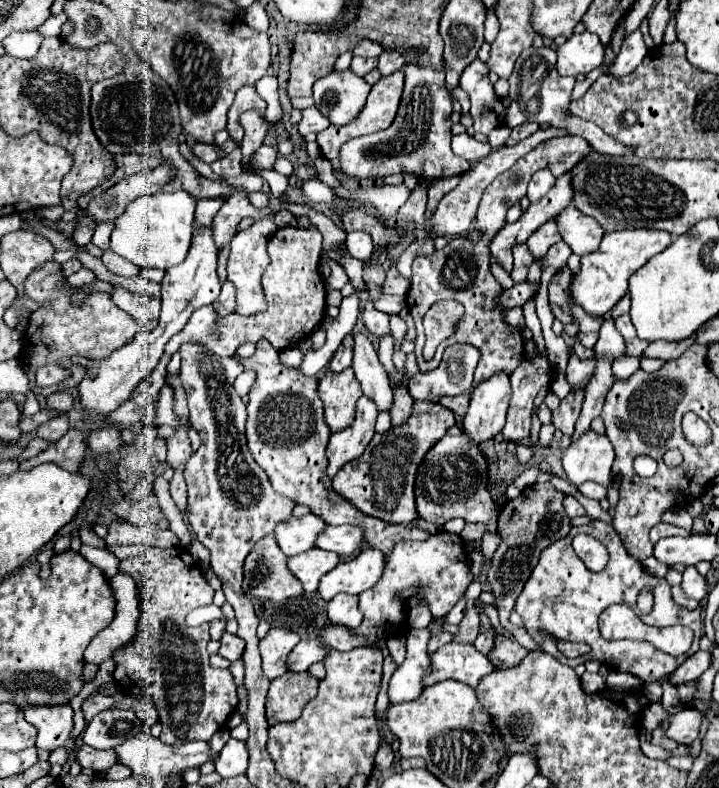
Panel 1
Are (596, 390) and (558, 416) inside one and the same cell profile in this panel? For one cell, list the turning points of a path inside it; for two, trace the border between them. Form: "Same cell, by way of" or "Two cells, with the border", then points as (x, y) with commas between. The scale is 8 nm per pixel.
Two cells, with the border (571, 438), (575, 430), (577, 419), (581, 414), (584, 392)

